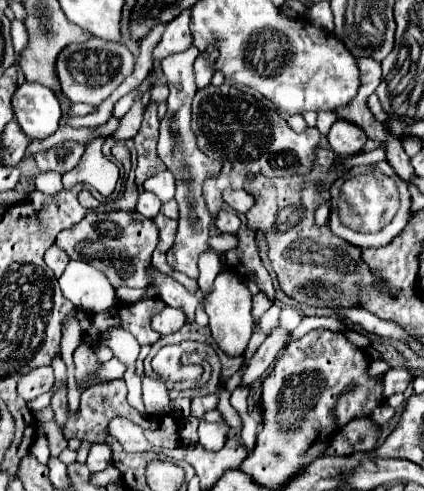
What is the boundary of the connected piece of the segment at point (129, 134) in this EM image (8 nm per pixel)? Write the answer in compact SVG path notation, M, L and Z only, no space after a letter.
M139 98L135 100L133 108L121 118L121 126L111 134L113 140L127 140L127 138L133 138L139 130L139 124L141 124L141 116L143 116L143 104L139 102Z

